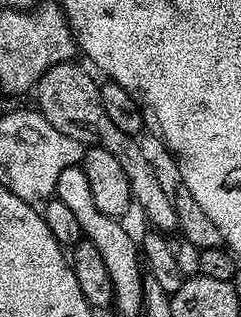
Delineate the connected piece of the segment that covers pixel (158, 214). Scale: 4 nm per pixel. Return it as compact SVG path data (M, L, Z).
M76 61L60 62L43 74L35 87L36 107L56 130L69 138L74 138L84 147L107 148L107 152L122 165L124 175L131 184L134 201L148 220L153 222L152 227L165 234L176 231L178 216L174 210L172 195L163 188L150 160L137 142L139 140L134 135L117 128L109 119L107 112L104 111L98 81L94 81L78 64Z

